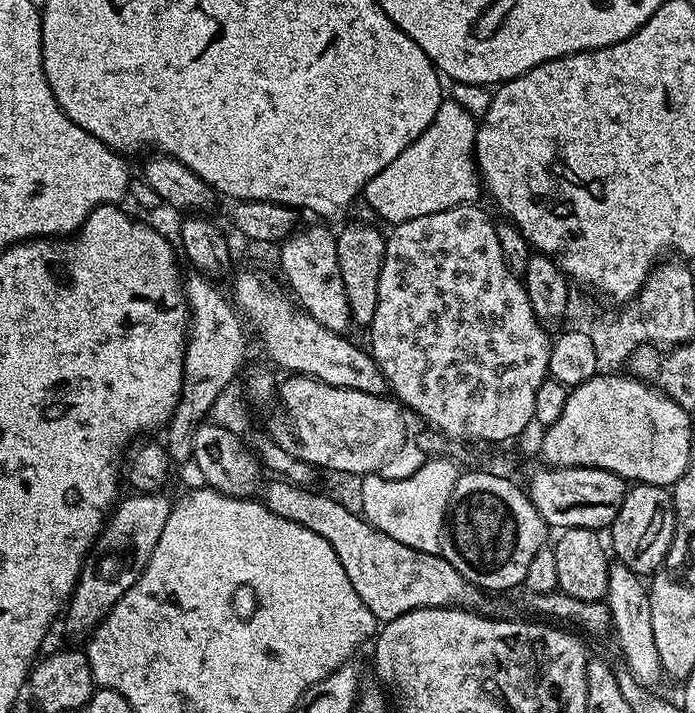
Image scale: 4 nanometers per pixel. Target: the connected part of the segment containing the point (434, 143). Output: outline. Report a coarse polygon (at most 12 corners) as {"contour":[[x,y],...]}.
{"contour":[[445,99],[364,187],[395,226],[479,201],[478,120]]}

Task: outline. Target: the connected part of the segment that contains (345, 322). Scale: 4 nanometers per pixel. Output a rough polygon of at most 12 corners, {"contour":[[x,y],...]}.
{"contour":[[323,223],[279,245],[287,287],[326,330],[353,327],[336,236]]}

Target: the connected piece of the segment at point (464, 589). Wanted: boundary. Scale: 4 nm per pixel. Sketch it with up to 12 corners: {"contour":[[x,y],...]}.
{"contour":[[272,478],[267,508],[314,530],[377,622],[483,609],[439,554],[332,496]]}

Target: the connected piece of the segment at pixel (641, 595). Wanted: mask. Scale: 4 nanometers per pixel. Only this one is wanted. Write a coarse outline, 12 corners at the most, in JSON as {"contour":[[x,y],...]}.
{"contour":[[608,565],[608,615],[623,667],[645,690],[664,667],[654,646],[650,588]]}

